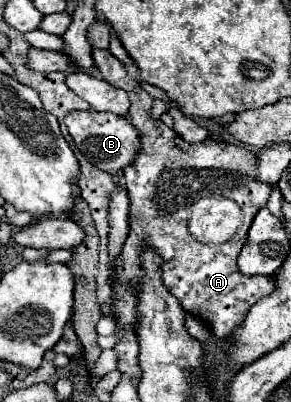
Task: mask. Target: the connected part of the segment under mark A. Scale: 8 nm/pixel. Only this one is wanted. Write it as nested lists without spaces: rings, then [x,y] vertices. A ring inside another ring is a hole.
[[[93,50],[93,60],[105,82],[111,82],[115,88],[121,88],[131,98],[129,122],[141,132],[141,148],[133,164],[123,170],[125,186],[131,194],[131,224],[129,238],[121,250],[123,260],[123,282],[133,284],[135,294],[139,290],[139,282],[133,276],[141,276],[143,270],[139,266],[141,246],[147,242],[153,246],[163,258],[163,284],[167,290],[179,300],[183,310],[195,316],[201,324],[205,324],[217,338],[225,340],[231,330],[243,322],[249,308],[263,296],[271,294],[275,284],[273,276],[243,276],[237,270],[237,256],[247,240],[247,230],[259,212],[267,204],[271,194],[271,186],[263,184],[255,178],[255,154],[237,144],[215,142],[211,138],[189,144],[173,130],[169,130],[161,120],[153,120],[149,110],[153,106],[153,98],[127,76],[123,64],[111,56],[107,50]],[[207,194],[221,194],[225,198],[235,200],[243,210],[243,226],[237,234],[217,246],[207,246],[197,242],[187,230],[187,212],[195,198]]]

